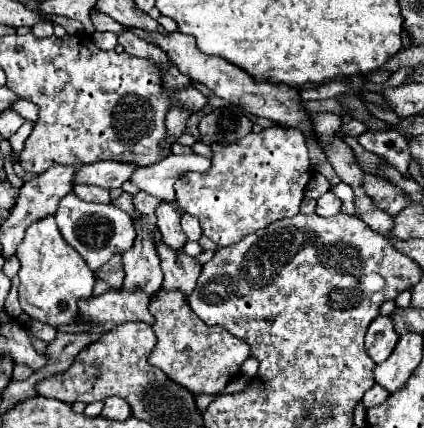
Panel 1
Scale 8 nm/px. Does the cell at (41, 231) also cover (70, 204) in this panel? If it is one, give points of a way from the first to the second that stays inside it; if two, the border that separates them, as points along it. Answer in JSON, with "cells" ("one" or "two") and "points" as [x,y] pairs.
{"cells":"two","points":[[54,215],[59,233],[62,233],[64,240],[84,258],[90,270],[93,270],[95,273]]}

